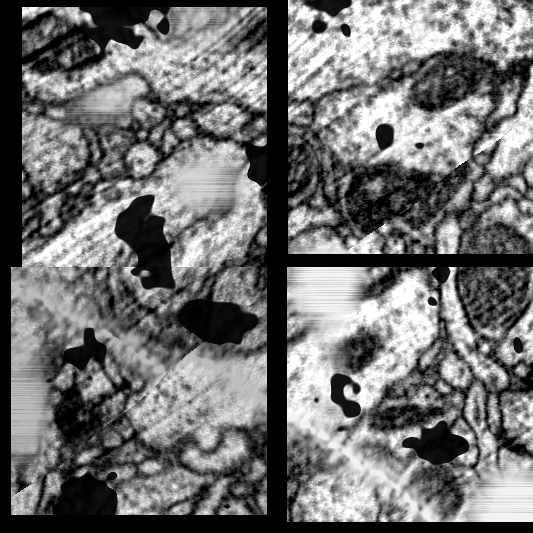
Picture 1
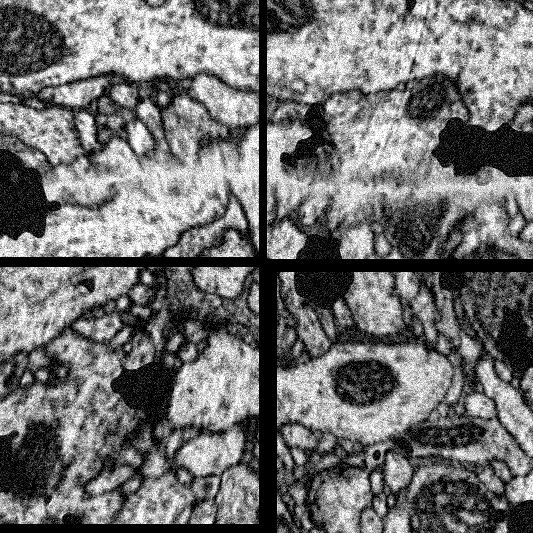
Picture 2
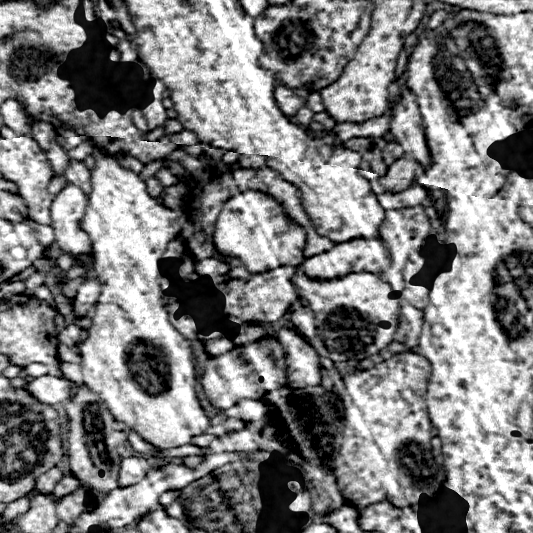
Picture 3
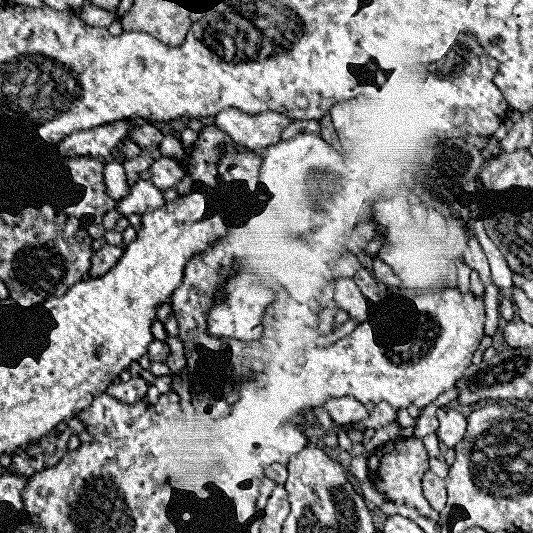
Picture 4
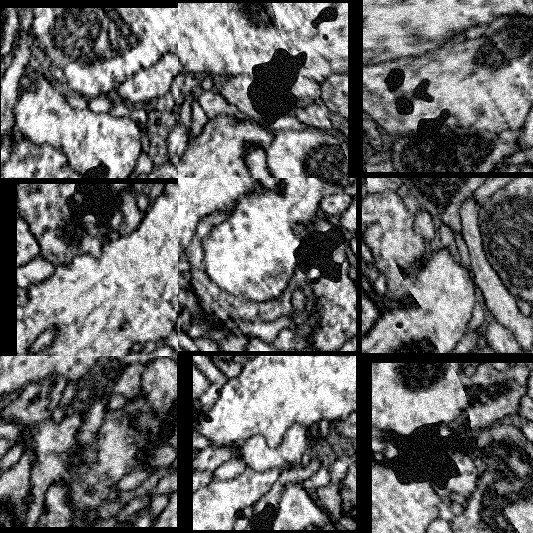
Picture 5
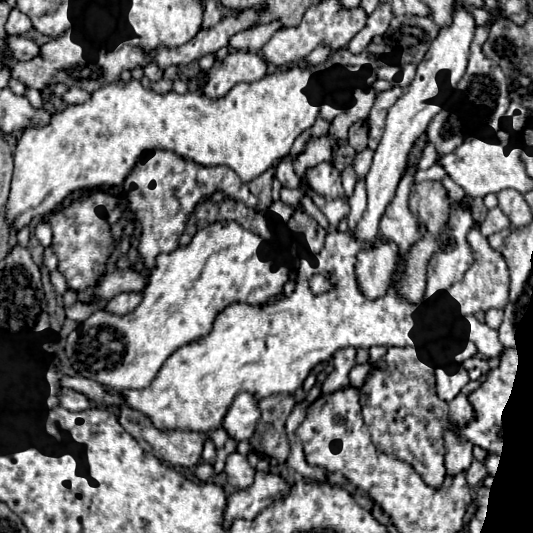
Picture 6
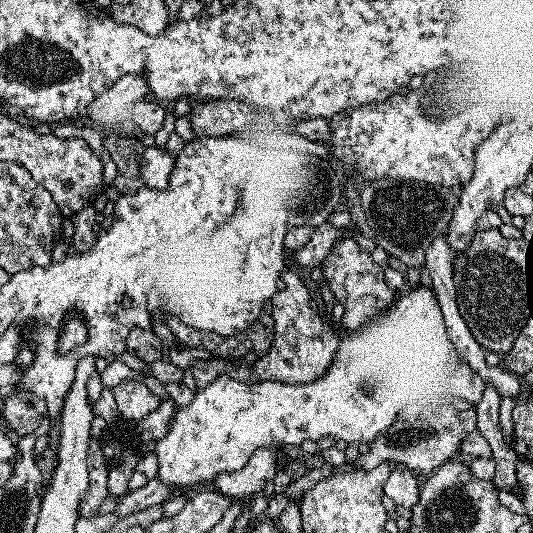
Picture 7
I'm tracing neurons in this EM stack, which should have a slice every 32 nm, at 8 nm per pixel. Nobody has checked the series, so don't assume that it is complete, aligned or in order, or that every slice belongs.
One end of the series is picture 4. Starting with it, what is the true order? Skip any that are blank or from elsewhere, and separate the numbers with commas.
4, 2, 3, 5, 1, 7, 6

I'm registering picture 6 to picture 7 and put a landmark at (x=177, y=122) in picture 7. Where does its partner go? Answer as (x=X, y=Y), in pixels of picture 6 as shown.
(x=212, y=455)

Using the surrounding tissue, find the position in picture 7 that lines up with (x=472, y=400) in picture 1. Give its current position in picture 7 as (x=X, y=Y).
(x=487, y=412)

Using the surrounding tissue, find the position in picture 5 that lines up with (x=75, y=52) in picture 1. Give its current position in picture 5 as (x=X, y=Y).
(x=114, y=37)

